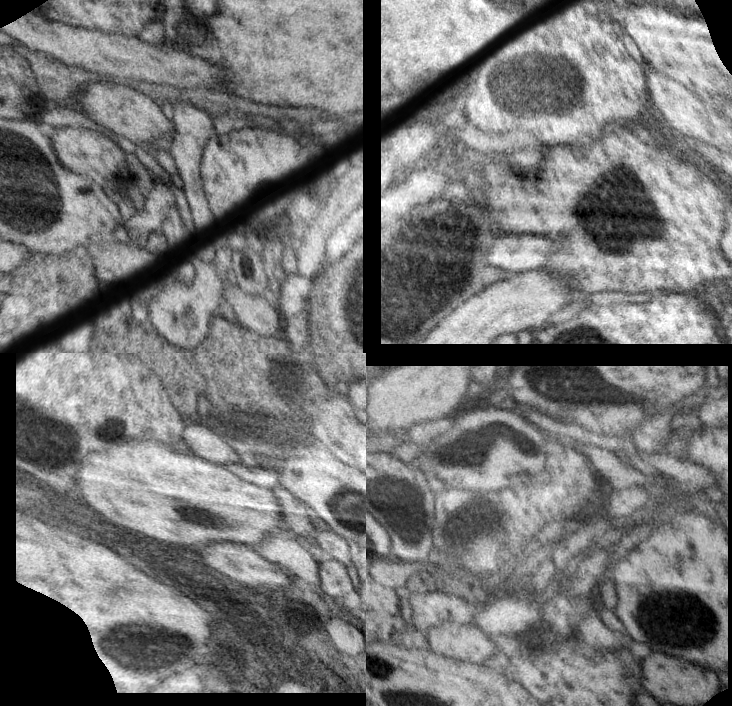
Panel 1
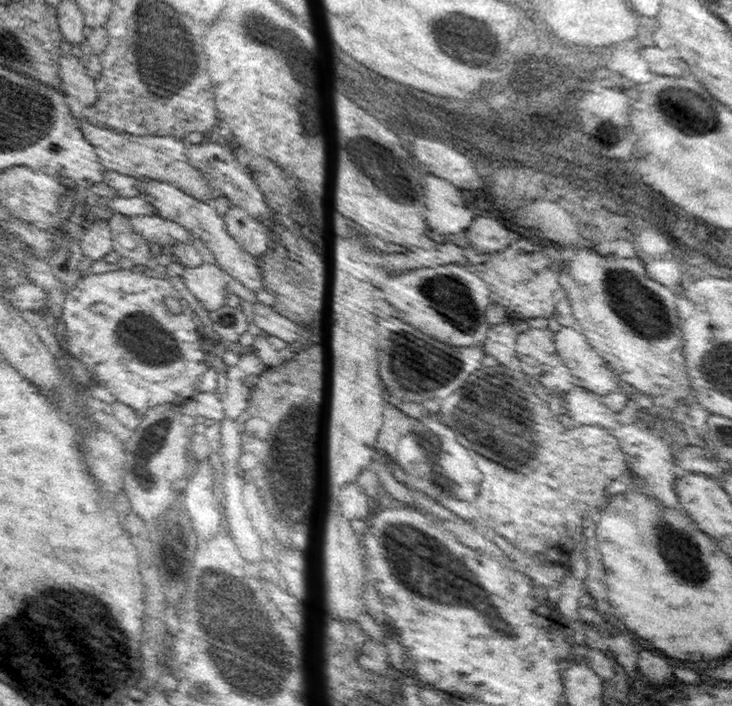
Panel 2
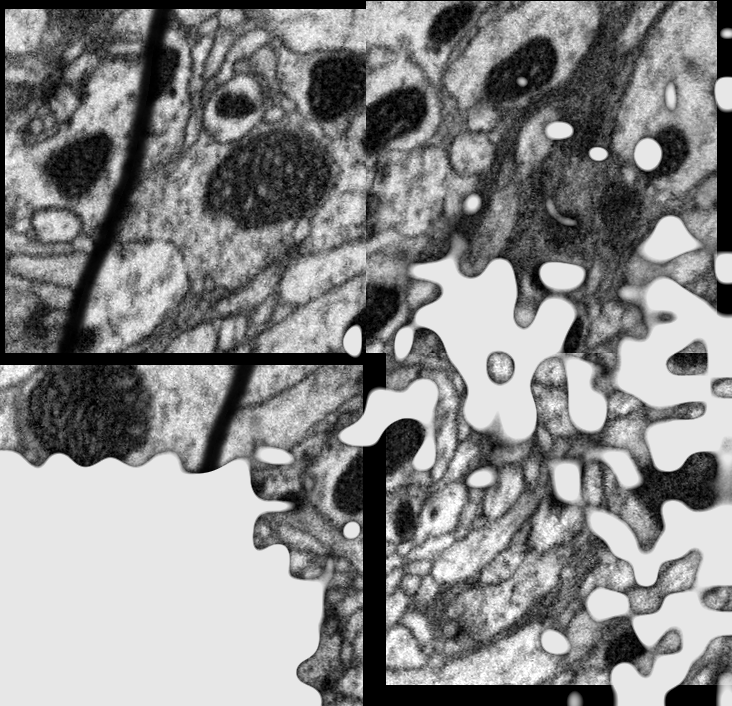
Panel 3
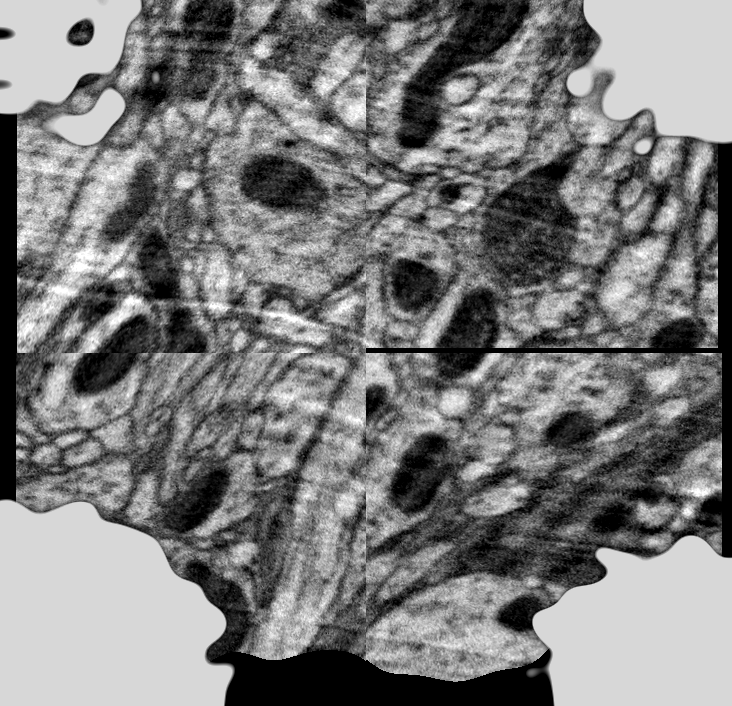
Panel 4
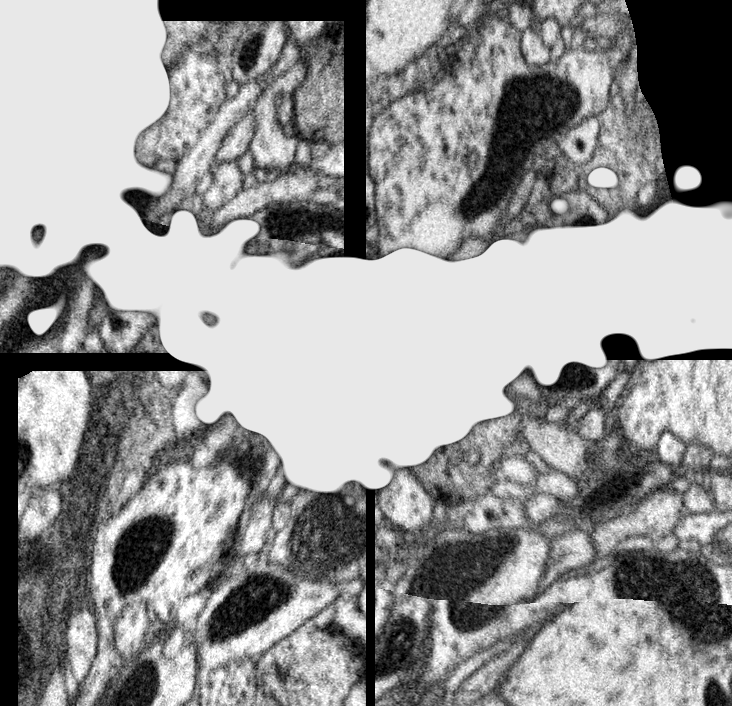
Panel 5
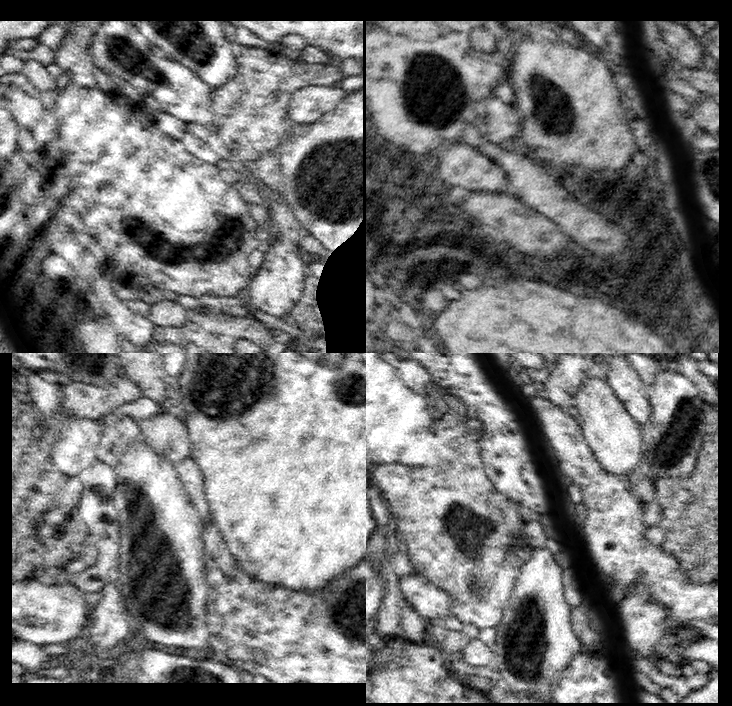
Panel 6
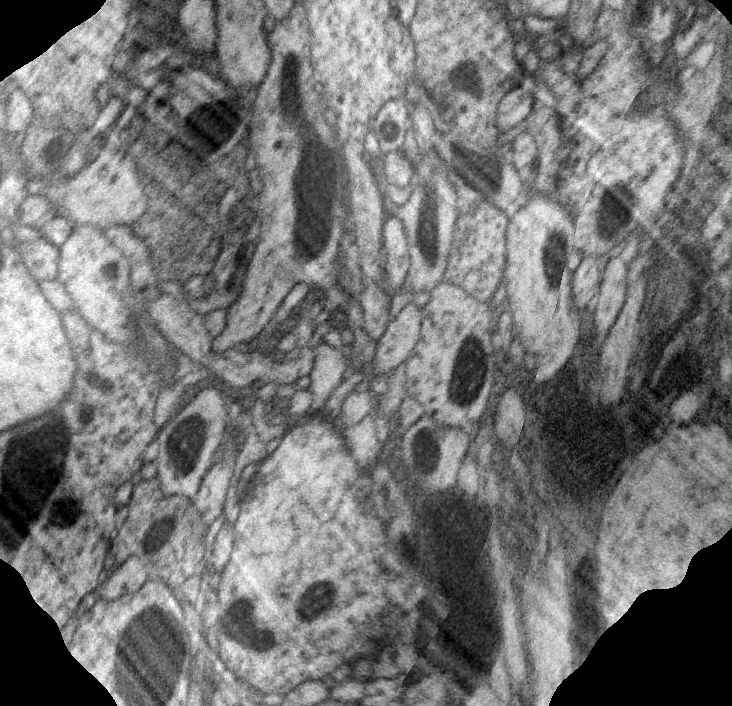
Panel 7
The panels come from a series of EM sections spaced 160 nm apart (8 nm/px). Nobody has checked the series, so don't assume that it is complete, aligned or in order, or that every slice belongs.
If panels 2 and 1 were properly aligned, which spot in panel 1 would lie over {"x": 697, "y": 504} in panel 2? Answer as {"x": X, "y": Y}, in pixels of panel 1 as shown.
{"x": 662, "y": 665}

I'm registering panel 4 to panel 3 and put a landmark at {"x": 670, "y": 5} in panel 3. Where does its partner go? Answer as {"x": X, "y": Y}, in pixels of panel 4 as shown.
{"x": 373, "y": 627}

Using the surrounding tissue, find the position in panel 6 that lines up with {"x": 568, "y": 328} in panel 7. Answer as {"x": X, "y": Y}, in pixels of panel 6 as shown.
{"x": 537, "y": 137}

